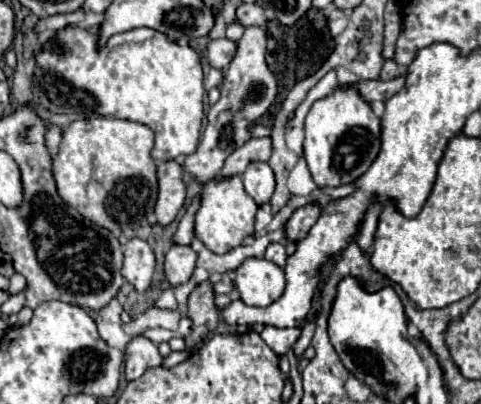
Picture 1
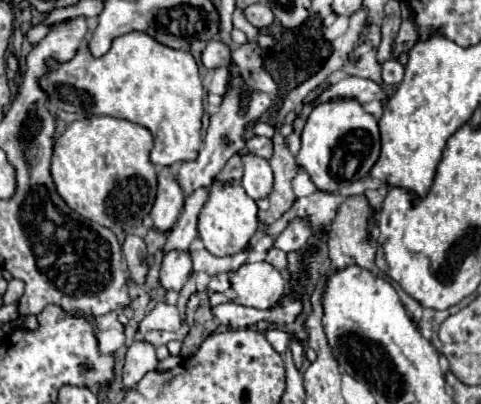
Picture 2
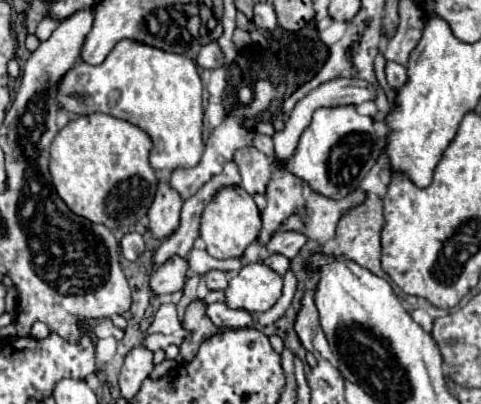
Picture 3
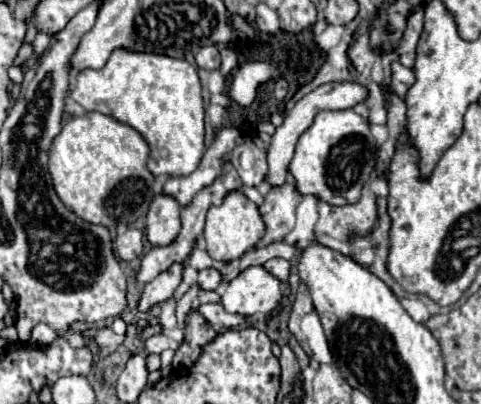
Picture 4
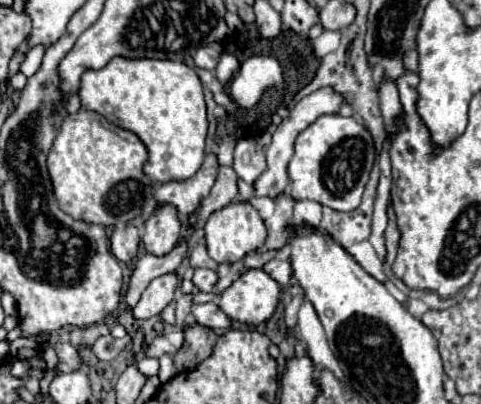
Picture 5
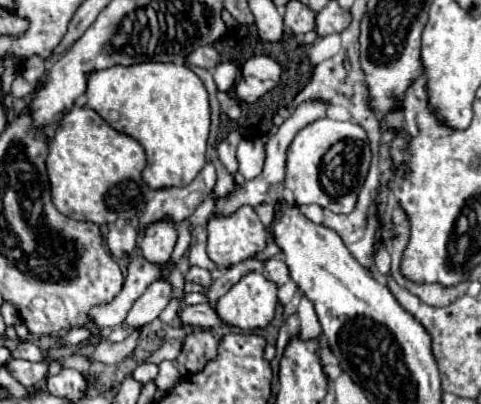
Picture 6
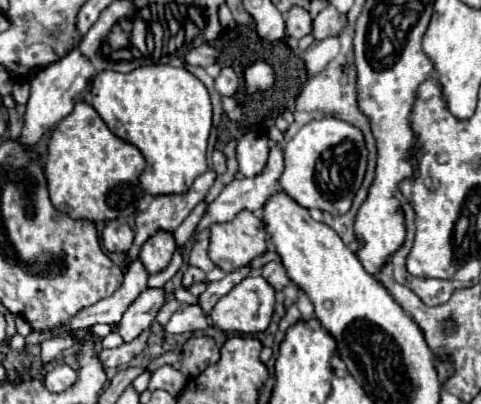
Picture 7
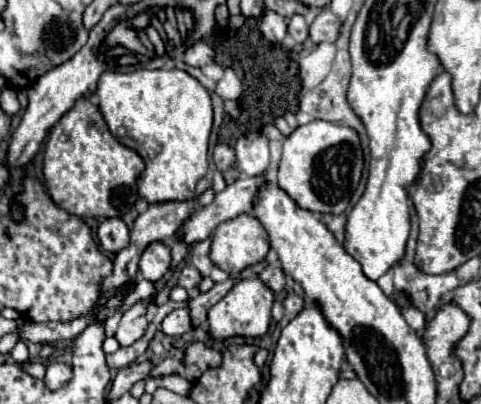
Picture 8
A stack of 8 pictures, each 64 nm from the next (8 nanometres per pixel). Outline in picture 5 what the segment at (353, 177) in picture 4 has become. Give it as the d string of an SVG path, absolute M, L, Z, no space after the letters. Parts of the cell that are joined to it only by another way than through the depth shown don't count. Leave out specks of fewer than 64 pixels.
M324 114L320 116L314 124L310 124L300 136L296 138L296 152L288 164L288 176L292 180L290 184L290 194L296 200L316 200L328 208L340 210L340 212L350 212L358 208L364 186L368 182L372 164L374 164L374 140L372 134L364 124L360 124L354 116L340 116L340 114Z

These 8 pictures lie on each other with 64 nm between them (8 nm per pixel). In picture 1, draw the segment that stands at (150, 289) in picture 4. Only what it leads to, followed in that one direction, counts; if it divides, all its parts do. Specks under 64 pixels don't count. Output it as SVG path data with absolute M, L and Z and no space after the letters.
M174 244L166 252L166 262L164 262L164 272L166 272L168 282L172 286L188 282L190 276L192 276L192 272L194 272L196 258L198 258L198 254L192 250L192 246Z

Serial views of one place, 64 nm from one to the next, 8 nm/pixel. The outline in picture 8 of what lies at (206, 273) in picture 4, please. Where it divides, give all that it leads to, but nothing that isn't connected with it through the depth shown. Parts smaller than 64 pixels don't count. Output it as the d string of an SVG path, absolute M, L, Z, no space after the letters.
M188 264L188 266L182 270L178 284L180 284L182 288L186 288L186 290L194 290L194 288L200 284L200 280L202 280L202 274Z

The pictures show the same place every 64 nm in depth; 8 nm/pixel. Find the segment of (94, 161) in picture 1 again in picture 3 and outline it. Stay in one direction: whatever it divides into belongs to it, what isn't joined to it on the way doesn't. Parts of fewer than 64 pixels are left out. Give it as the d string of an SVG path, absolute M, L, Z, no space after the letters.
M88 114L68 122L52 142L50 174L58 196L72 212L110 230L134 226L142 220L156 194L156 174L148 164L150 136L108 114Z

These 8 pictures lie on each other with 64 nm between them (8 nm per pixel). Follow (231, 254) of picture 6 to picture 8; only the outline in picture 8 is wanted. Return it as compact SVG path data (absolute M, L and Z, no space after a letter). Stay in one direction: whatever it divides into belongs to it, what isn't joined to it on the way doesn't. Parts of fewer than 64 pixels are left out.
M240 214L234 220L228 220L228 222L220 224L214 230L214 234L212 234L212 246L210 246L210 260L218 268L228 272L230 276L236 276L244 268L264 260L268 250L270 250L270 244L268 244L268 234L266 234L264 226L252 214Z

